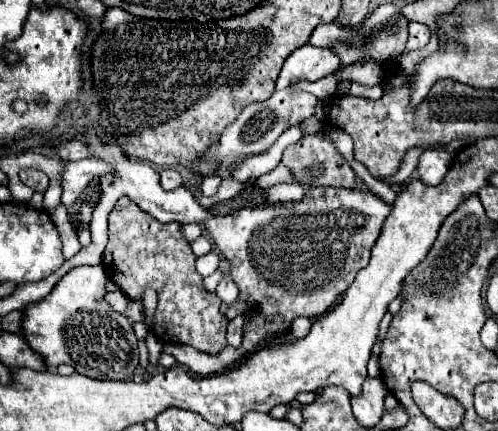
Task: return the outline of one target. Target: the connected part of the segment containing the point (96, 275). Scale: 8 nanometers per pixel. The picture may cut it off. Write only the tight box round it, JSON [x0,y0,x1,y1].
[23,266,139,380]

